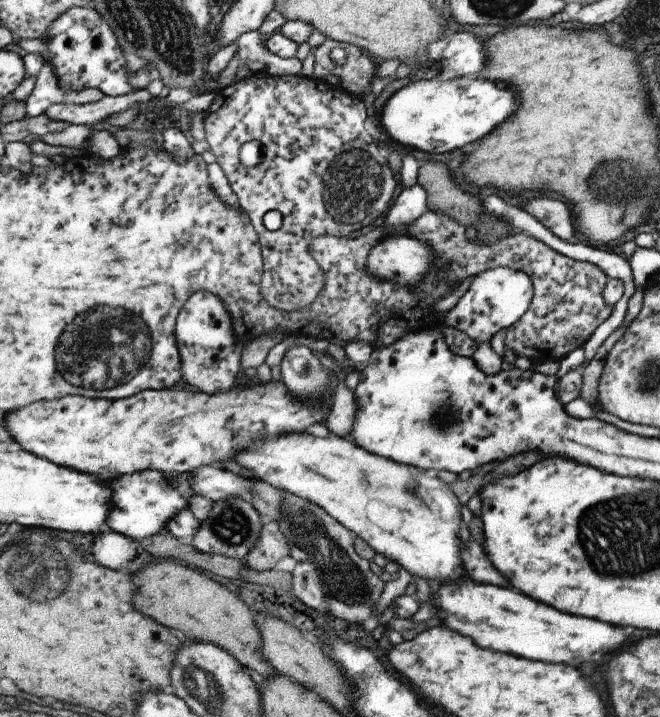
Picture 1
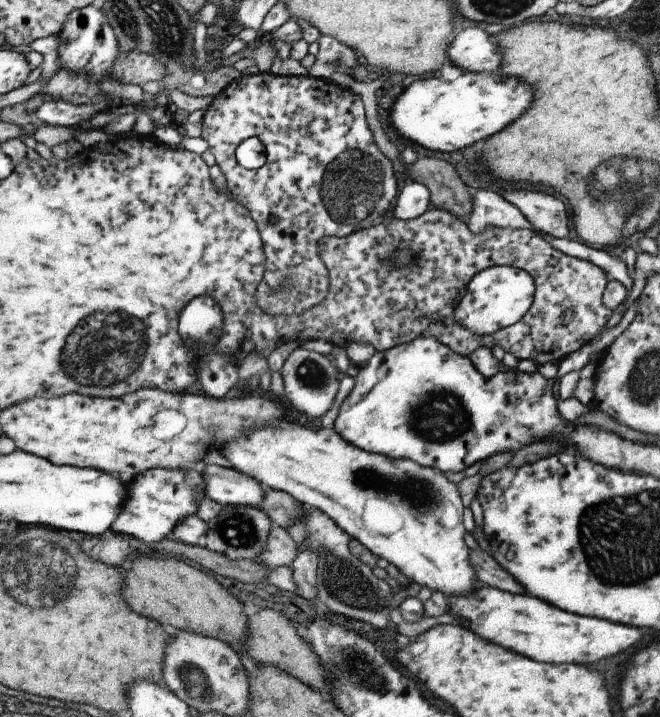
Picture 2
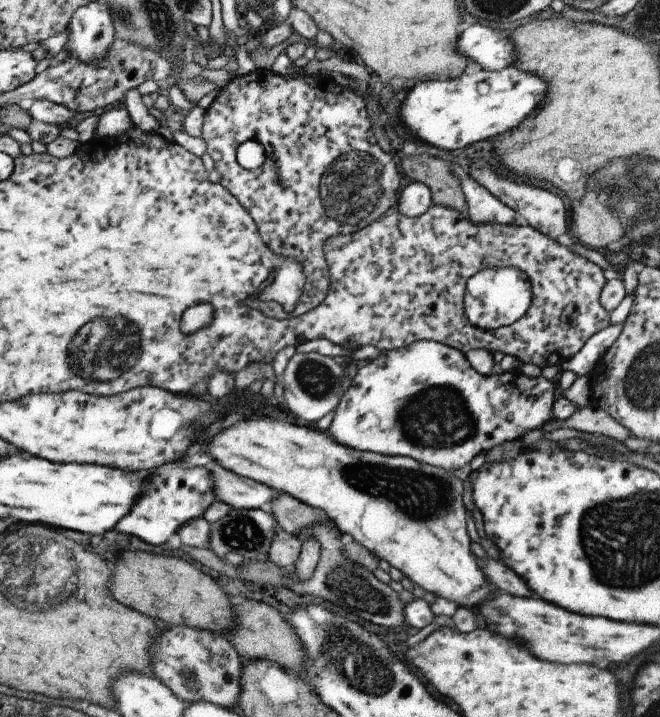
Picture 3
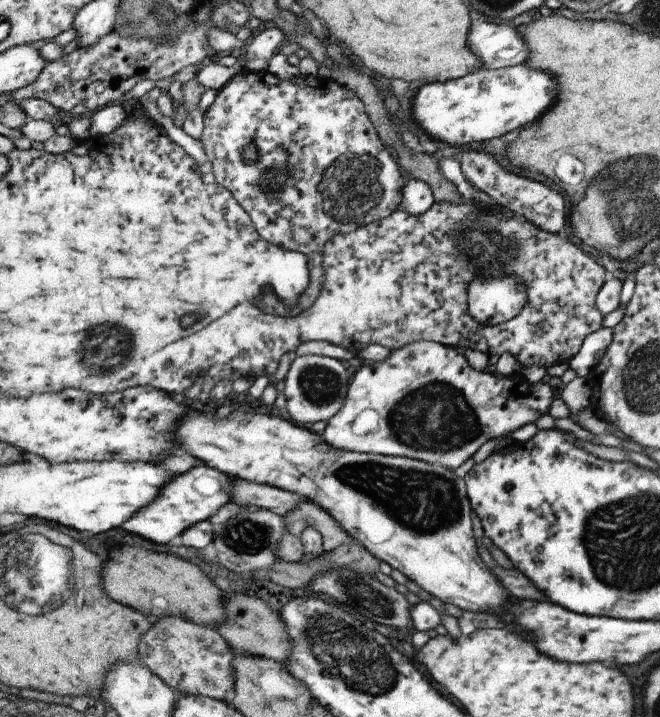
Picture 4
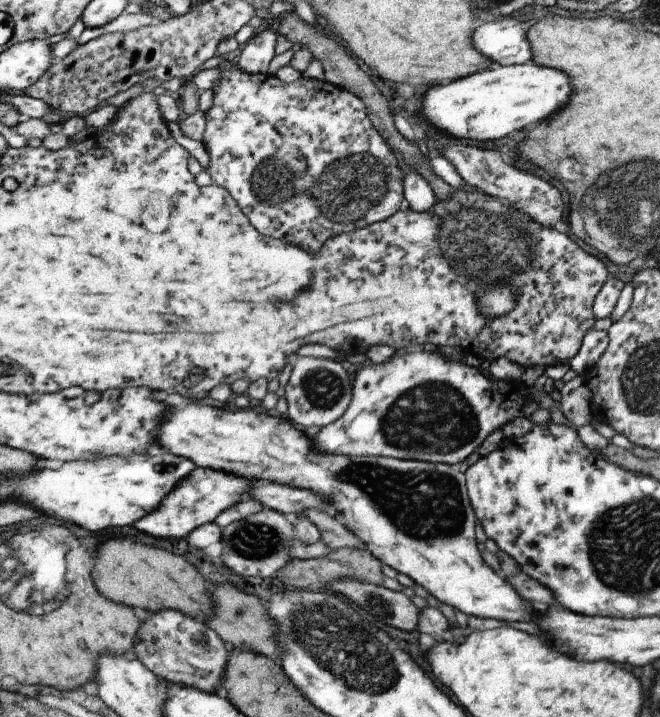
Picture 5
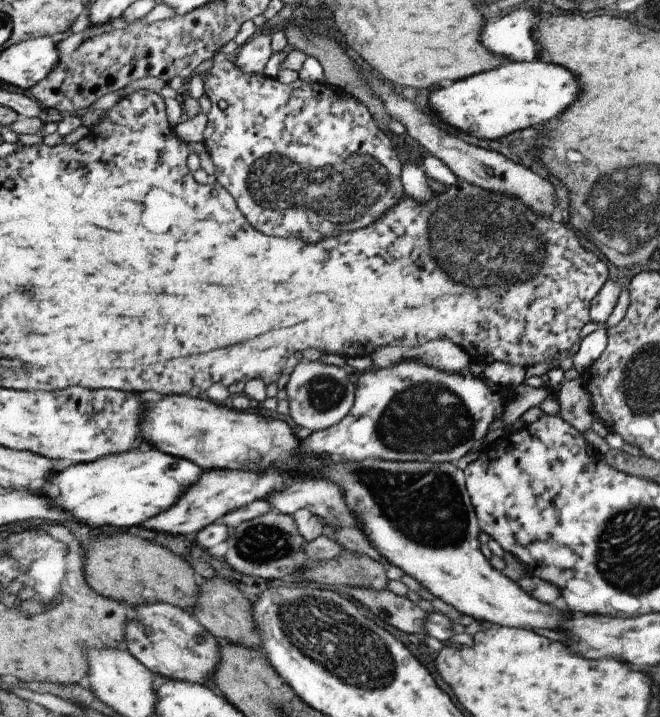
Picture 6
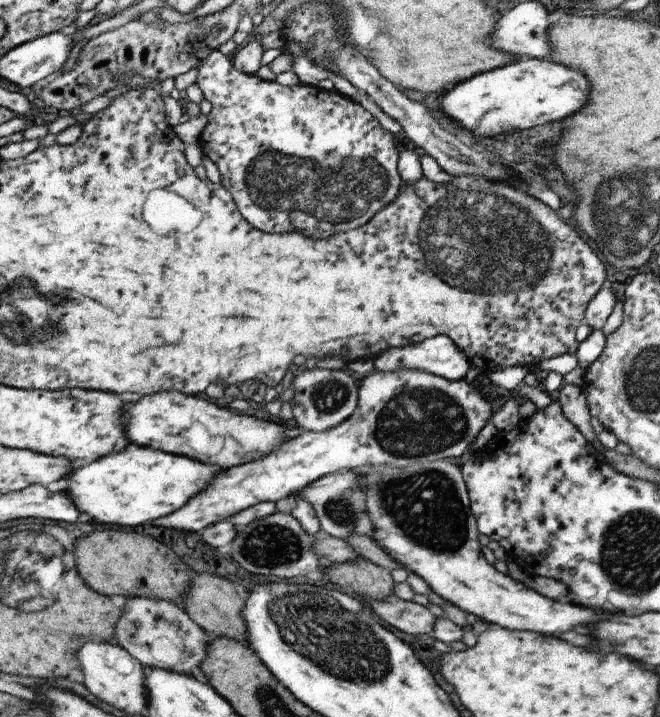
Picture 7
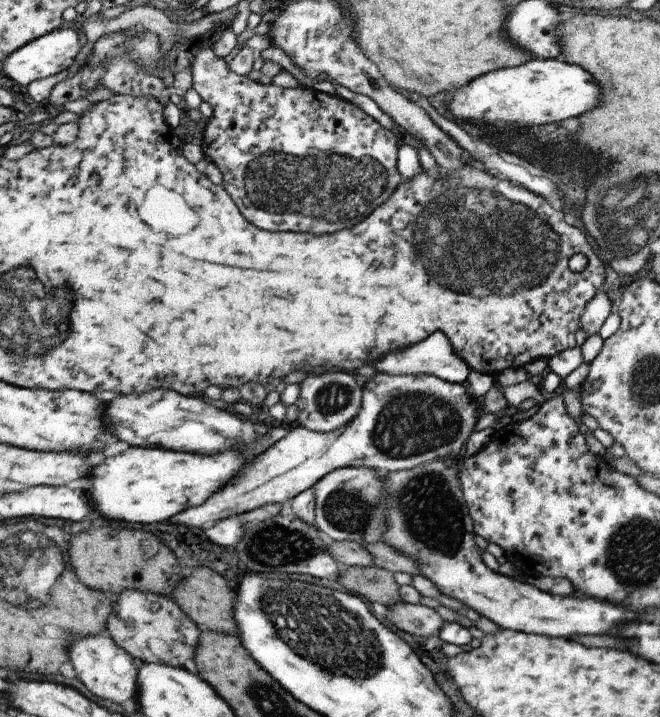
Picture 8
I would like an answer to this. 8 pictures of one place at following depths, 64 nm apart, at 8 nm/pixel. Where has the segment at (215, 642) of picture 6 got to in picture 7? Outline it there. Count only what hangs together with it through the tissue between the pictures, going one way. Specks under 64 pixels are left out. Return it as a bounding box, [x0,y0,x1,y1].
[115,597,210,675]

